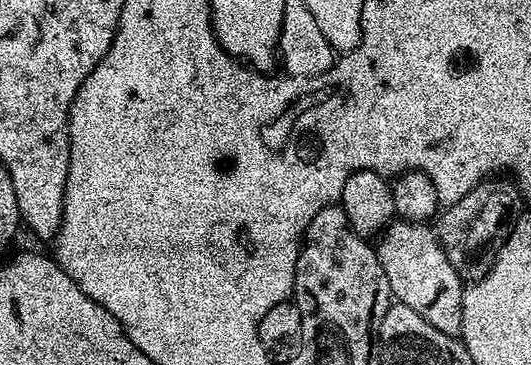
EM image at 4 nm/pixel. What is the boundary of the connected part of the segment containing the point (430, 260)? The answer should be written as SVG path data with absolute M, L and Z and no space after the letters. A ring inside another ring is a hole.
M393 220L375 246L378 263L382 263L386 283L390 283L392 296L399 304L410 307L410 311L418 311L430 327L438 327L438 331L451 337L460 337L466 285L458 271L454 271L450 259L446 259L437 230L428 228L432 227L418 221Z

